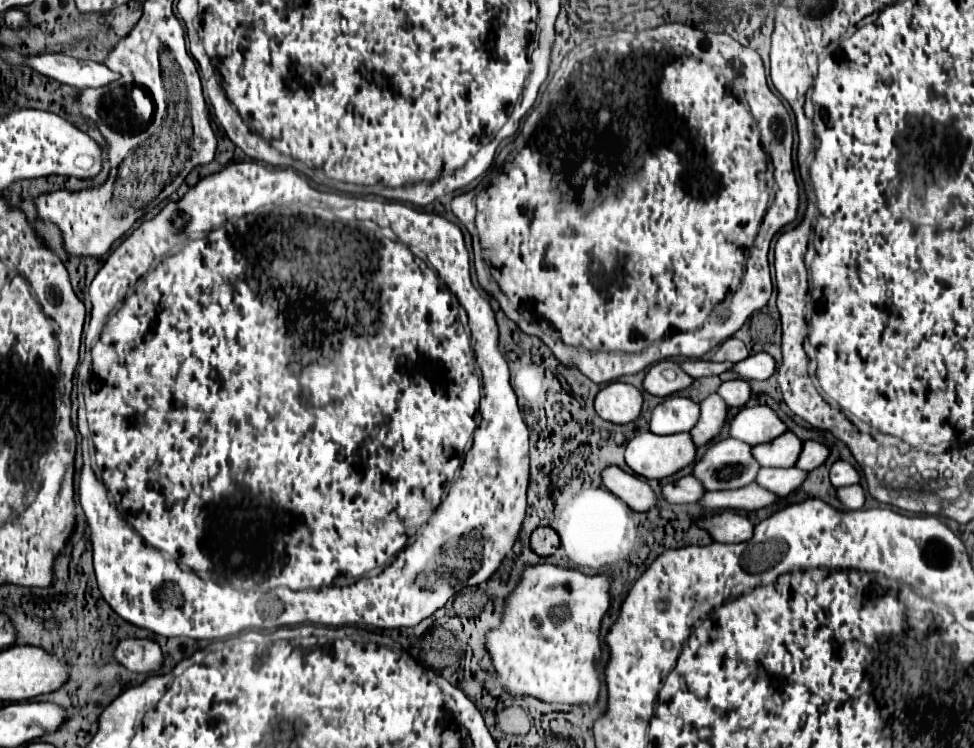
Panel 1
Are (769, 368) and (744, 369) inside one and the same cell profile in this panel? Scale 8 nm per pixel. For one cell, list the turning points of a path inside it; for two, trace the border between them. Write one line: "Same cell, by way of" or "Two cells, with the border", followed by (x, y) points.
Same cell, by way of (757, 368)

